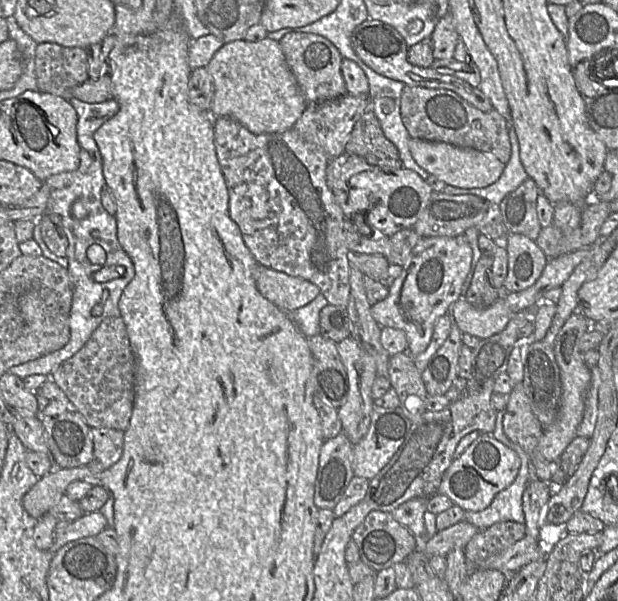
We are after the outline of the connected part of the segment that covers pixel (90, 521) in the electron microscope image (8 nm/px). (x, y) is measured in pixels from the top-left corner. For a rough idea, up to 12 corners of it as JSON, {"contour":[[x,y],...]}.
{"contour":[[100,512],[85,513],[55,538],[54,554],[69,542],[96,537],[107,521]]}

